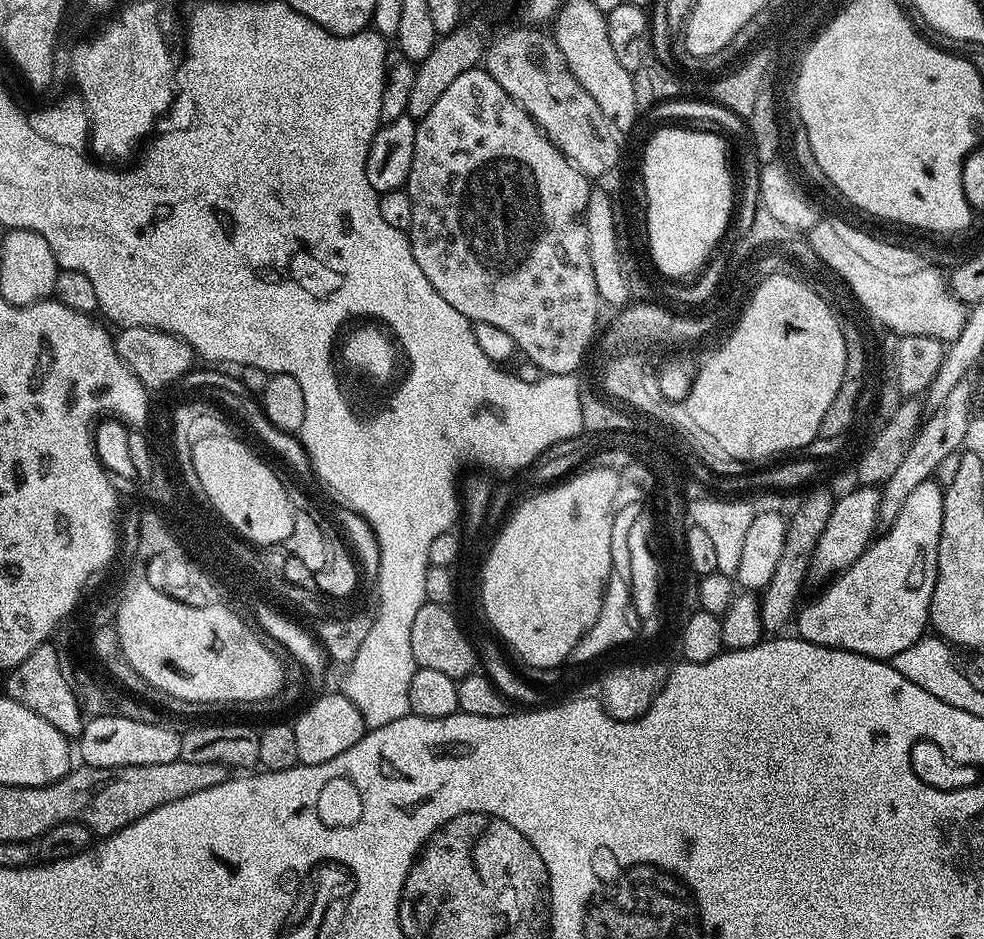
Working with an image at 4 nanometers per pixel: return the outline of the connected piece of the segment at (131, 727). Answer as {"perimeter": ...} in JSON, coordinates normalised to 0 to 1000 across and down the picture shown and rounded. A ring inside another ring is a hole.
{"perimeter":[[[95,763],[84,772],[79,785],[79,805],[91,818],[119,818],[120,816],[148,816],[183,808],[182,778],[163,769],[149,771],[132,765]]]}

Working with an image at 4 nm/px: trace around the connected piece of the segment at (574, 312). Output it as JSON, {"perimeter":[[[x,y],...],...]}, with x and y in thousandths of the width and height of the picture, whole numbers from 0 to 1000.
{"perimeter":[[[485,70],[474,75],[474,79],[465,79],[465,83],[461,83],[461,87],[457,87],[457,92],[445,103],[445,110],[438,115],[437,121],[433,121],[433,126],[426,128],[423,133],[421,173],[417,177],[413,197],[415,210],[421,219],[419,241],[413,248],[421,266],[421,279],[425,279],[437,305],[441,305],[441,309],[445,309],[445,313],[453,317],[453,322],[461,326],[461,330],[465,330],[465,334],[480,342],[481,346],[493,344],[506,347],[518,356],[527,378],[534,384],[550,392],[557,400],[579,400],[588,397],[589,387],[592,386],[598,370],[601,366],[603,370],[604,359],[607,357],[606,340],[610,337],[612,321],[608,305],[604,305],[604,286],[600,284],[600,258],[596,253],[593,225],[603,203],[598,196],[599,188],[592,187],[559,152],[553,140],[539,126],[539,121],[535,121],[530,113],[523,111],[514,100],[514,96],[510,96],[510,92],[506,92],[506,87],[502,87],[502,83],[498,83],[498,79],[493,77],[491,71]]]}

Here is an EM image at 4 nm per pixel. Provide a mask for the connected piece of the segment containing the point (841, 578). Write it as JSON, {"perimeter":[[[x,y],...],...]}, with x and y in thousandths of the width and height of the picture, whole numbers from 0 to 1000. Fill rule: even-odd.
{"perimeter":[[[943,510],[930,519],[918,536],[912,554],[897,569],[891,570],[881,586],[859,609],[853,610],[830,639],[825,639],[812,649],[807,660],[807,669],[809,667],[813,672],[810,673],[812,681],[840,690],[855,690],[868,696],[883,699],[885,703],[899,705],[917,696],[917,692],[922,692],[924,688],[929,688],[929,684],[933,684],[935,678],[940,676],[945,665],[943,651],[953,611],[958,538],[959,520],[949,510]]]}

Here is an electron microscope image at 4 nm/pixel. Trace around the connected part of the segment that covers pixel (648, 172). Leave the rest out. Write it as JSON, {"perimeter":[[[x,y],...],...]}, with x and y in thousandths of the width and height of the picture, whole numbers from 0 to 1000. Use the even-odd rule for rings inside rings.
{"perimeter":[[[671,134],[667,138],[654,158],[652,182],[657,211],[663,220],[663,274],[671,277],[671,285],[675,285],[676,292],[683,290],[699,296],[720,281],[729,261],[737,255],[736,246],[740,239],[742,243],[746,230],[746,217],[738,210],[736,157],[734,149],[727,149],[724,143],[696,134]]]}

